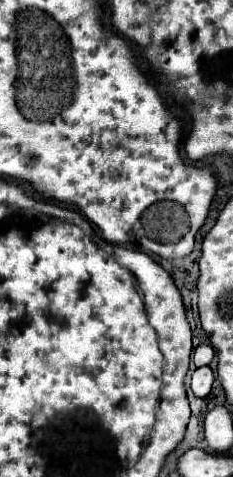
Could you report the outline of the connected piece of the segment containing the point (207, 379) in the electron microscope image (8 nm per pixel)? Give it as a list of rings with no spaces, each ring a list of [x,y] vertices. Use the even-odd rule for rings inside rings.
[[[206,365],[206,367],[198,367],[190,379],[190,389],[194,391],[196,397],[206,397],[212,389],[212,383],[214,383],[214,373],[212,369]]]

